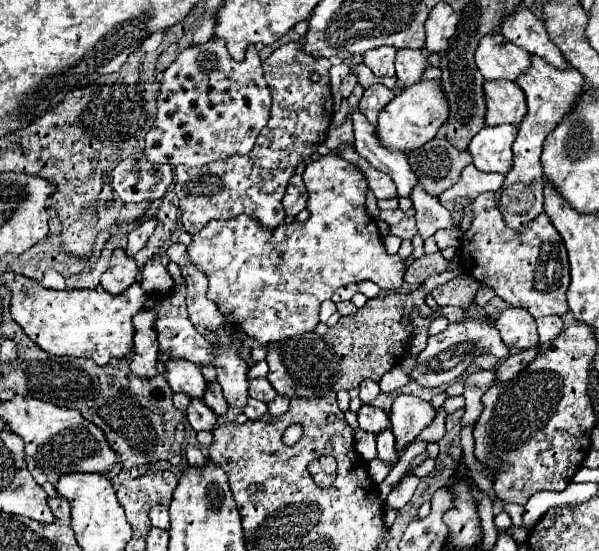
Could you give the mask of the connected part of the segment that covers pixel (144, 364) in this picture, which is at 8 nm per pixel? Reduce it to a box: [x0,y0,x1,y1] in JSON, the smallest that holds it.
[130,311,158,379]

